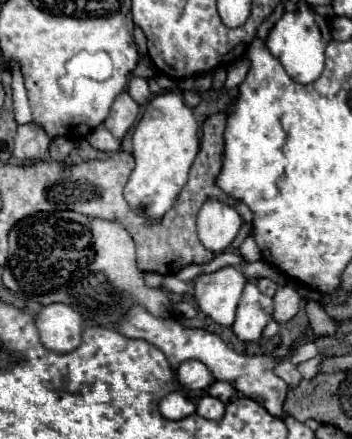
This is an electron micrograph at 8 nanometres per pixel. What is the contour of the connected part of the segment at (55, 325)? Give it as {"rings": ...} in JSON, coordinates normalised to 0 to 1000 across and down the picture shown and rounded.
{"rings":[[[142,690],[108,708],[102,749],[125,790],[199,804],[227,786],[233,718],[182,690]]]}

